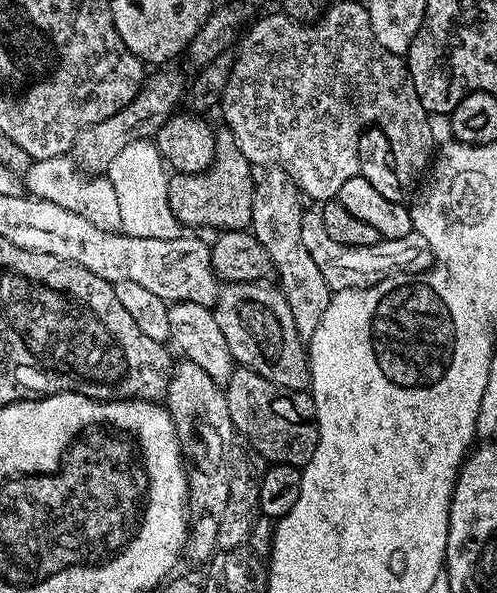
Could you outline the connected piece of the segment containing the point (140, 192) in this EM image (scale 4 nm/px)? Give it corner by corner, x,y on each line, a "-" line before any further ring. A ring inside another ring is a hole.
134,139
113,161
106,176
117,193
117,206
121,208
122,234
133,237
157,237
158,239
177,239
181,235
181,225
169,209
167,196
168,168
163,162
158,147
151,139

